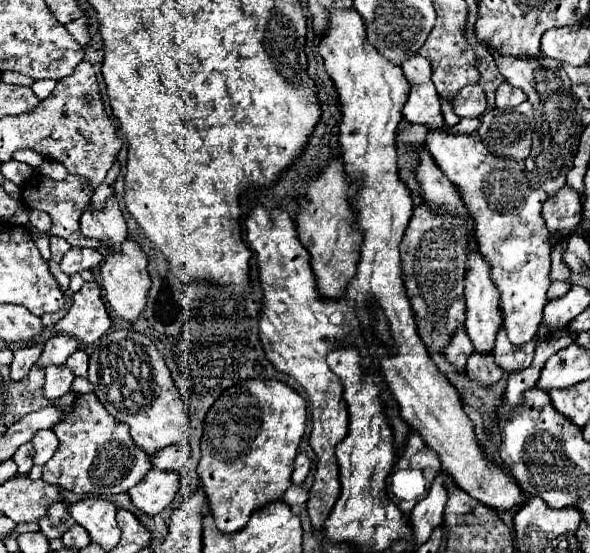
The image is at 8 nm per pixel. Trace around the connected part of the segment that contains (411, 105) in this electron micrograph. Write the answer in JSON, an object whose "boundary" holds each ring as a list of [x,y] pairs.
{"boundary":[[[407,54],[407,60],[401,64],[405,78],[411,86],[407,102],[403,106],[403,118],[413,124],[425,124],[427,128],[443,126],[439,94],[431,82],[431,64],[427,58]]]}

